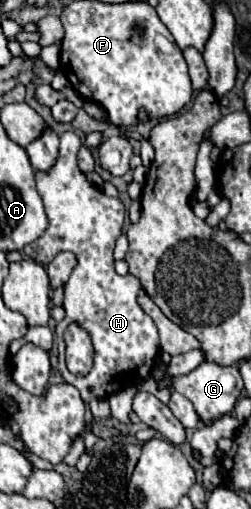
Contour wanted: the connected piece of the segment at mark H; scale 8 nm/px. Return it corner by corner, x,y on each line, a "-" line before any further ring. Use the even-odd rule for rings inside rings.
39,57
35,58
34,74
37,80
26,85
25,102
55,130
58,136
64,132
65,134
61,136
59,158
57,158
55,166
47,174
37,172
37,190
39,190
39,196
45,204
45,214
49,218
49,226
39,240
25,246
25,254
42,265
48,264
63,250
69,250
77,256
75,272
71,274
69,282
65,284
65,298
63,298
65,318
55,328
55,332
59,336
59,366
57,366
57,370
61,372
61,376
65,378
67,384
75,386
81,392
83,402
89,404
95,398
107,398
113,392
119,392
127,386
137,386
141,380
145,380
151,374
151,370
157,366
159,350
161,350
159,330
153,324
151,316
147,316
137,302
141,282
131,274
119,276
115,272
115,264
113,264
115,240
121,234
121,230
126,232
131,226
128,213
126,213
123,225
125,208
128,212
132,202
127,193
126,181
122,177
115,177
103,170
99,159
96,159
94,170
105,182
111,182
118,189
120,200
105,196
101,190
97,190
95,186
91,186
85,180
83,172
77,166
77,152
81,148
81,141
84,142
85,135
75,130
71,123
55,122
51,108
37,103
34,97
36,86
49,84
54,78
54,72
-
69,322
79,322
83,328
87,328
87,332
93,338
93,346
95,346
93,372
89,372
89,376
83,376
83,378
67,372
63,332

